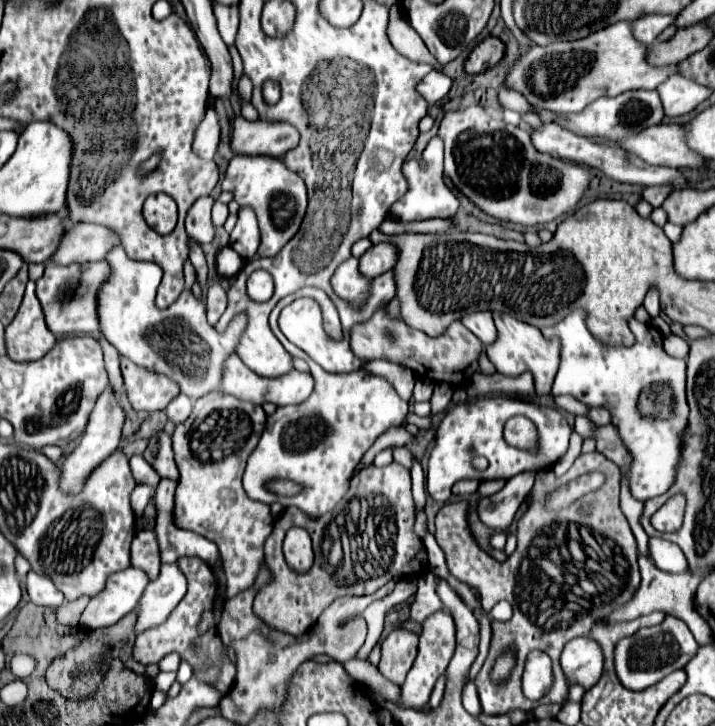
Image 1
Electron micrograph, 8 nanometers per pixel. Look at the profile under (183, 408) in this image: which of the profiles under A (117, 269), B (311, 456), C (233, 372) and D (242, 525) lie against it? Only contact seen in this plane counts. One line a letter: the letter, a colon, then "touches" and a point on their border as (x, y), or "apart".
A: touches (186, 395)
B: apart
C: apart
D: touches (189, 416)

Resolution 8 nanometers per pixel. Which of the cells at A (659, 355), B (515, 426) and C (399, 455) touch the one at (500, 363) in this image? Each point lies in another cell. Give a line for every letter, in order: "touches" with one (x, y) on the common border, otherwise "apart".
A: touches (559, 355)
B: apart
C: apart

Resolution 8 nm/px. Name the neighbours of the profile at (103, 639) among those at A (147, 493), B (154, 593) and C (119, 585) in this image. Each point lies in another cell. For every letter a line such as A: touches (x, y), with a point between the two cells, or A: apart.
A: apart
B: touches (136, 621)
C: touches (111, 624)

